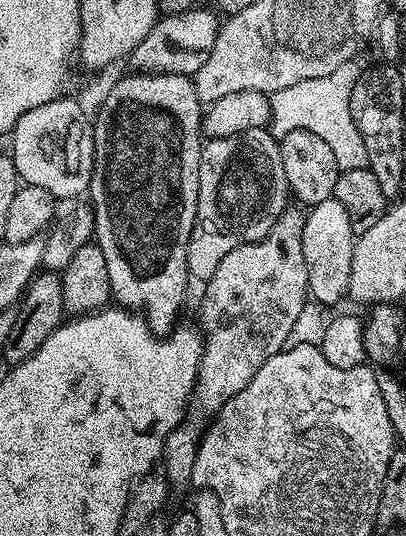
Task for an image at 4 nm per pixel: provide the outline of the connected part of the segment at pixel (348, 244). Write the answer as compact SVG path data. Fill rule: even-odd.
M332 198L313 205L305 213L305 217L302 245L304 246L304 262L308 266L309 295L322 306L338 304L341 302L342 296L344 300L344 289L349 287L356 234L348 226L348 213L344 211L344 206L340 206L340 202L336 202Z

